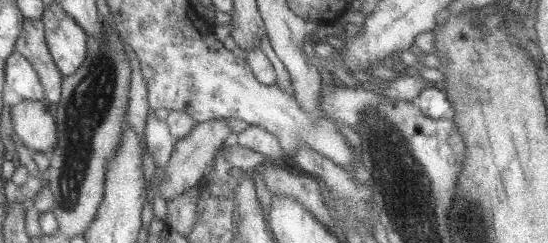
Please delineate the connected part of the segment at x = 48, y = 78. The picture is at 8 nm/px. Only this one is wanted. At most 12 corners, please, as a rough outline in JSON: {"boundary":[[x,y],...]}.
{"boundary":[[24,19],[17,51],[36,67],[46,101],[58,104],[65,75],[43,19]]}

